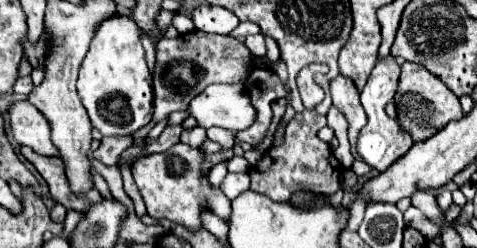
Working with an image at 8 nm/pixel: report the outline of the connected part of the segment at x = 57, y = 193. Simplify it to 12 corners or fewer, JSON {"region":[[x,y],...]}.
{"region":[[29,146],[21,154],[49,186],[51,198],[67,210],[85,212],[103,198],[97,190],[75,196],[63,162]]}

